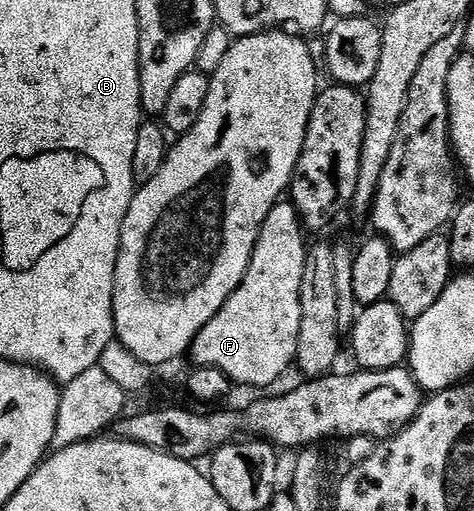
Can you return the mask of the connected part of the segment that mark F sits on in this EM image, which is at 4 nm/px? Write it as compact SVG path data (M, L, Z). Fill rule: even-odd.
M279 202L271 214L267 214L267 222L263 222L263 230L259 230L259 242L255 242L253 257L243 282L233 291L231 298L223 302L219 314L215 314L215 318L211 318L211 322L207 322L207 326L203 326L195 338L191 357L196 367L223 370L234 385L246 384L249 388L265 390L283 370L295 364L301 321L299 286L303 286L303 266L307 262L305 236L307 229L292 202Z

